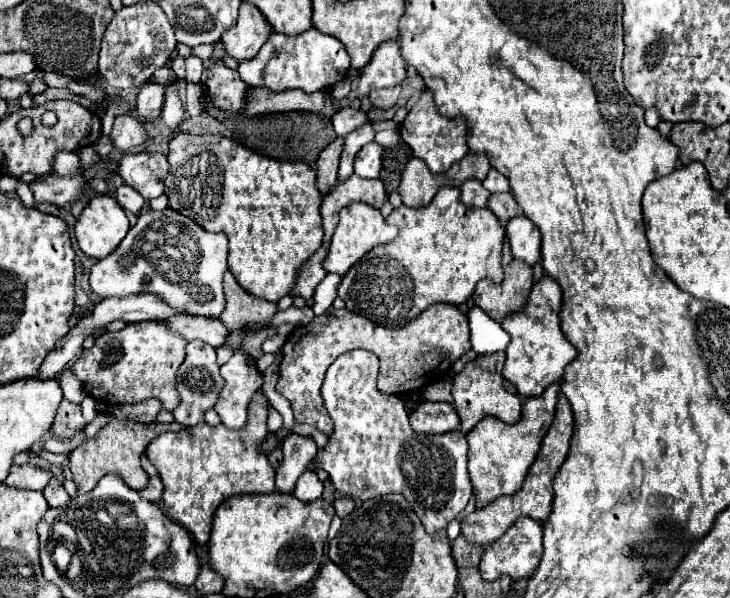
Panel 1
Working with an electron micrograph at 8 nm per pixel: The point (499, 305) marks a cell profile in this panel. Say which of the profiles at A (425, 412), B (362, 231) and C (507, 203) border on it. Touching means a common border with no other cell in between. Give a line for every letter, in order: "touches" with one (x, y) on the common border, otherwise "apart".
A: apart
B: apart
C: apart

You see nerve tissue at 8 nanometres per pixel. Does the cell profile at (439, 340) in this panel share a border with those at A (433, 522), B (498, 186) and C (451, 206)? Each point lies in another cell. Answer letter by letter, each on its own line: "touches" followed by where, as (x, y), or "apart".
A: touches (376, 382)
B: apart
C: touches (400, 326)

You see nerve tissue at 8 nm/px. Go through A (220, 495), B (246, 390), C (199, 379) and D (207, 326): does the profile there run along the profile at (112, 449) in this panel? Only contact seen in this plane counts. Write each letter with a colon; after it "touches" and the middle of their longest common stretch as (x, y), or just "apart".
A: touches (160, 434)
B: apart
C: touches (178, 423)
D: apart

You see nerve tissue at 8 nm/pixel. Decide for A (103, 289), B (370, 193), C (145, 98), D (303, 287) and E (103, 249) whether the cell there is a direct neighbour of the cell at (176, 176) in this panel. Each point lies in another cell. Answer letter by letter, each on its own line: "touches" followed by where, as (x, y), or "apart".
A: touches (205, 230)
B: touches (322, 221)
C: touches (163, 100)
D: touches (301, 266)
E: apart

